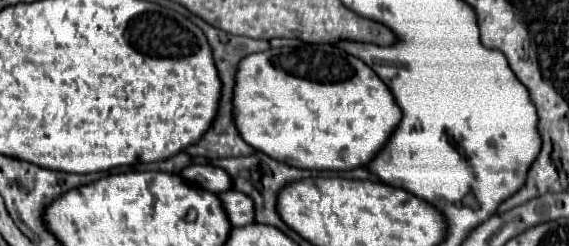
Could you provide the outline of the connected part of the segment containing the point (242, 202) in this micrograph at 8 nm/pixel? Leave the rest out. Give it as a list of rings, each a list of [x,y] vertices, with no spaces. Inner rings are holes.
[[[229,190],[221,194],[221,202],[225,202],[225,212],[229,212],[229,222],[233,226],[247,226],[255,222],[255,204],[247,194]]]

